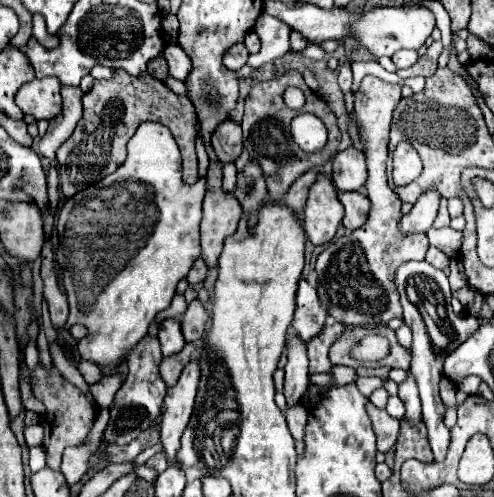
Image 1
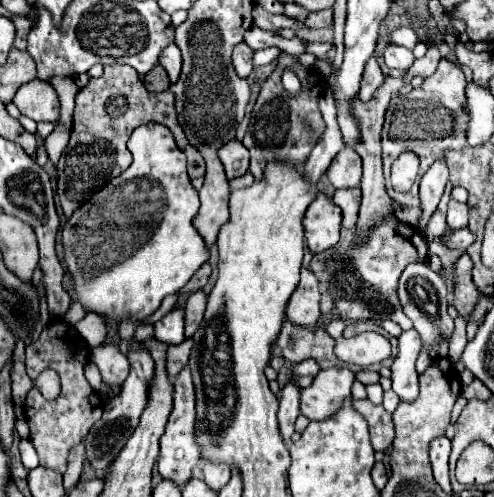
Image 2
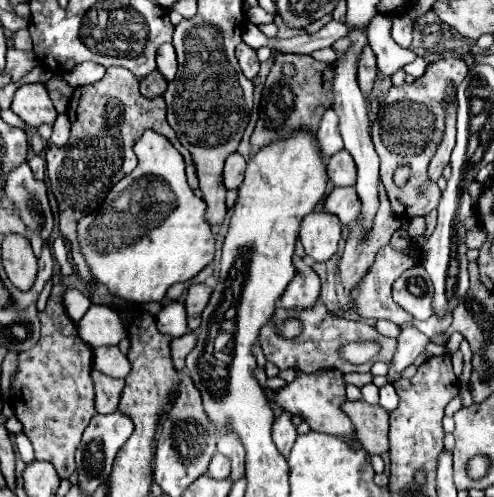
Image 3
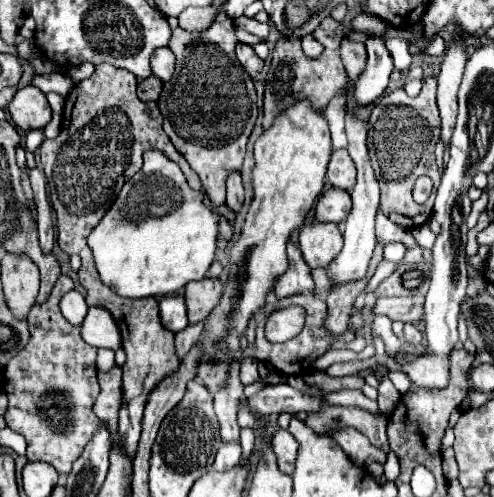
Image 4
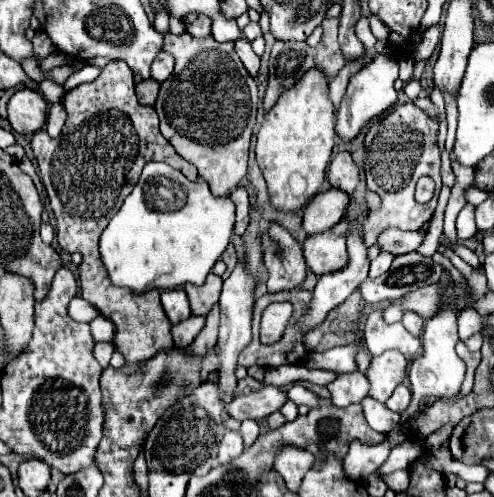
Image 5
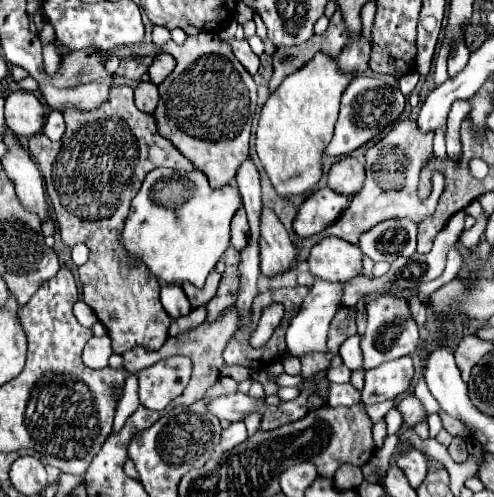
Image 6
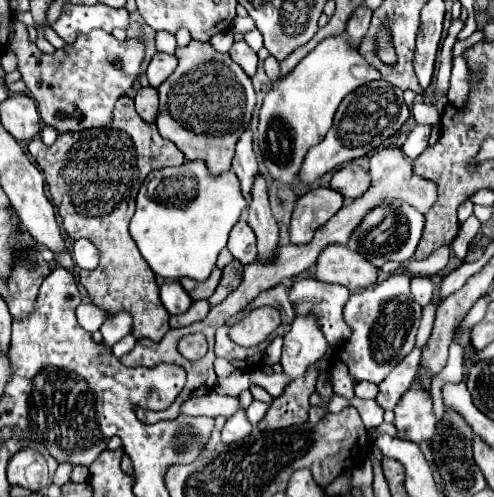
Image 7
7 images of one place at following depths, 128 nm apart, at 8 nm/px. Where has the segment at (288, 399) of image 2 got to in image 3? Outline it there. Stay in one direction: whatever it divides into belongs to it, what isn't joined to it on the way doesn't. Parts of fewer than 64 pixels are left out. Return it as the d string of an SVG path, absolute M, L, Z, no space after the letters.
M282 412L282 416L276 418L276 422L272 426L272 440L274 440L274 444L282 456L290 454L294 440L296 440L296 428L290 422L290 414Z

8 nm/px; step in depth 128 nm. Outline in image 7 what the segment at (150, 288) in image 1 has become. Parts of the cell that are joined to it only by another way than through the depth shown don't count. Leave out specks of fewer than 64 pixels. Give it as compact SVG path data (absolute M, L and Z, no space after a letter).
M186 160L178 168L162 168L150 172L136 196L136 214L130 222L130 234L154 274L172 280L188 276L202 282L216 266L216 256L226 246L228 234L240 220L240 214L246 206L248 202L242 196L240 182L236 180L236 174L232 170L214 176L202 160Z

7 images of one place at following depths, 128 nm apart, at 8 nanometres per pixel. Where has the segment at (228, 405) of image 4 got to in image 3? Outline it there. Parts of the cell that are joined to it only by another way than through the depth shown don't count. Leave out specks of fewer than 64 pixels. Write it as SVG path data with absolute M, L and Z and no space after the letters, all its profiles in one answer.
M224 430L218 436L218 452L226 454L232 462L232 480L238 480L244 474L244 446L232 430Z

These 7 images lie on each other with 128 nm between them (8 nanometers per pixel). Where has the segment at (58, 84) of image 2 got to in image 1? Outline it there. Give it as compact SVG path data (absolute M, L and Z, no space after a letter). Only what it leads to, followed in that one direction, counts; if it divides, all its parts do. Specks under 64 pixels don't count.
M62 86L62 98L64 98L64 108L62 112L50 120L50 128L48 132L42 136L42 140L38 142L38 150L40 156L54 160L56 150L70 138L70 134L74 132L74 126L78 124L80 116L82 116L82 90L80 88L72 88L72 86Z

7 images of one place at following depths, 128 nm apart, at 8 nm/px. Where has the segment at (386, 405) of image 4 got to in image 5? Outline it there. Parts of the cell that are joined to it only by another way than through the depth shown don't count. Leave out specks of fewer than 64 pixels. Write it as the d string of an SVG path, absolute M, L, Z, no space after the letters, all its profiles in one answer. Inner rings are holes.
M400 298L398 300L394 300L392 304L390 304L390 308L386 308L384 310L384 318L388 320L388 322L398 322L398 320L402 320L402 304L400 304ZM386 352L384 356L378 356L372 360L370 368L366 370L366 378L370 382L368 396L386 402L394 388L404 382L408 370L408 360L400 352Z

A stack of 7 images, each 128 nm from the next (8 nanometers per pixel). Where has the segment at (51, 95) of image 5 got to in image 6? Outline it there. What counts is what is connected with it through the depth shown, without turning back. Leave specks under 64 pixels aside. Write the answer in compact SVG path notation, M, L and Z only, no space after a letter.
M44 46L44 68L46 68L46 72L48 74L56 72L58 64L60 64L60 54L58 54L56 46Z

